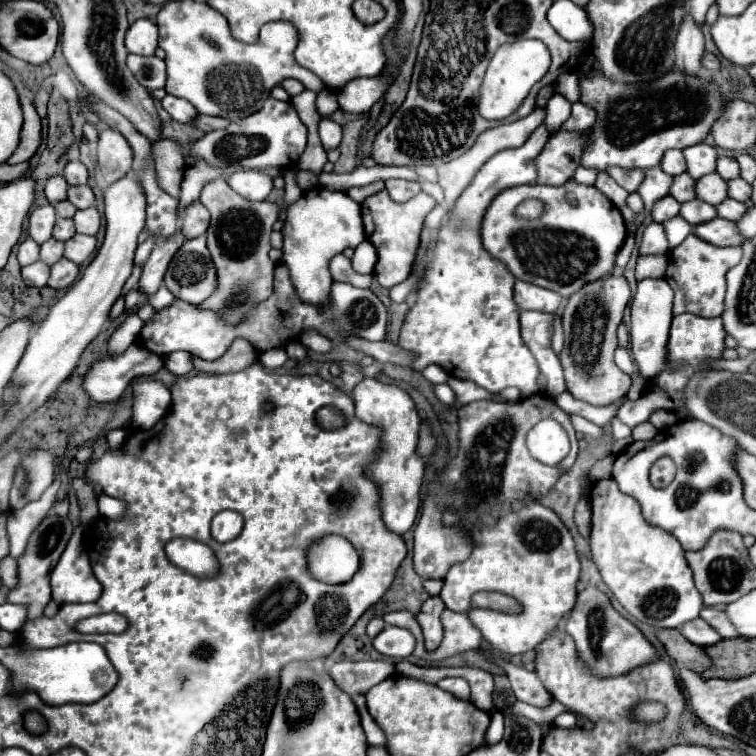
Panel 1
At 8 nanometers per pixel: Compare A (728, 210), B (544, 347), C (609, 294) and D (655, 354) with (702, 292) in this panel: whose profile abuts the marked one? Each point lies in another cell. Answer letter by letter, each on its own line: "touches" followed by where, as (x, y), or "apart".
A: apart
B: apart
C: apart
D: touches (672, 295)

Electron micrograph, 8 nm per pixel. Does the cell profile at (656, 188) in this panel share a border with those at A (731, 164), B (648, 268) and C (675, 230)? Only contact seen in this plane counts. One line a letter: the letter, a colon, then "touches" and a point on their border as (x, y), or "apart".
A: apart
B: apart
C: apart

